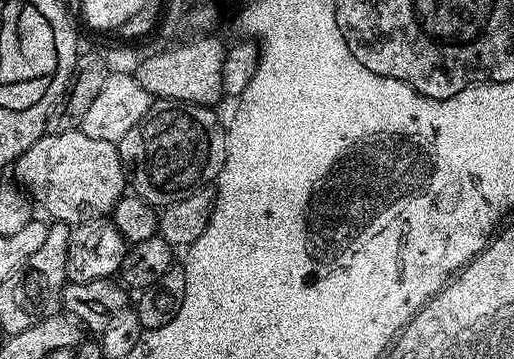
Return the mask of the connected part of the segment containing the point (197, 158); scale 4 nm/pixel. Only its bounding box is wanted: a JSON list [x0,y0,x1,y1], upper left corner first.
[118,100,228,207]

